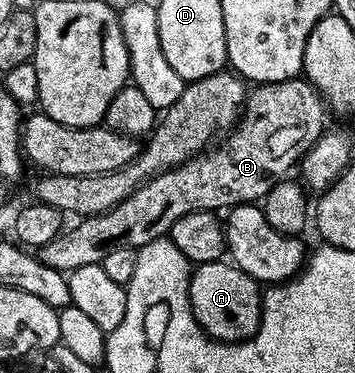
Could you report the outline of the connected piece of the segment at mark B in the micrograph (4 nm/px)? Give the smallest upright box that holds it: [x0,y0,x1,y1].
[38,79,326,274]

